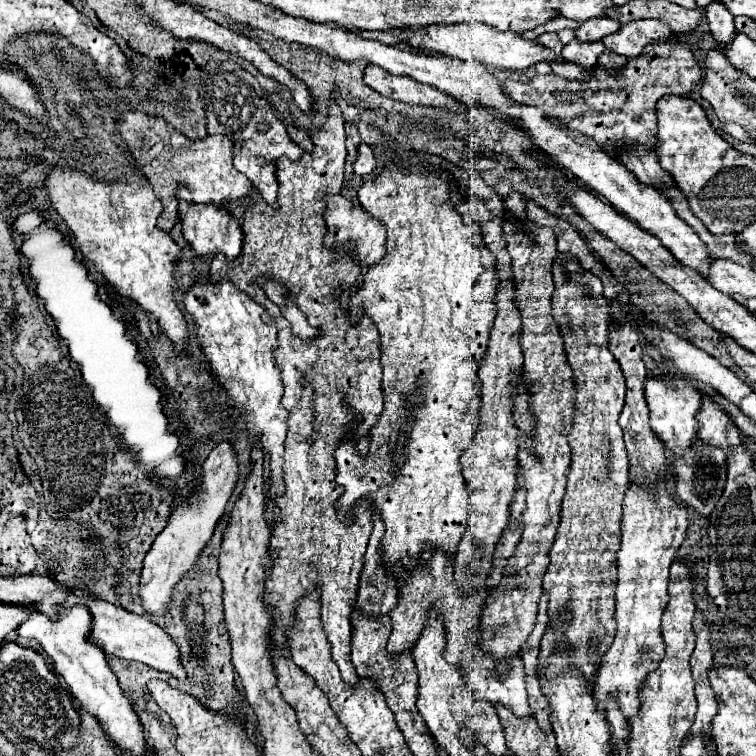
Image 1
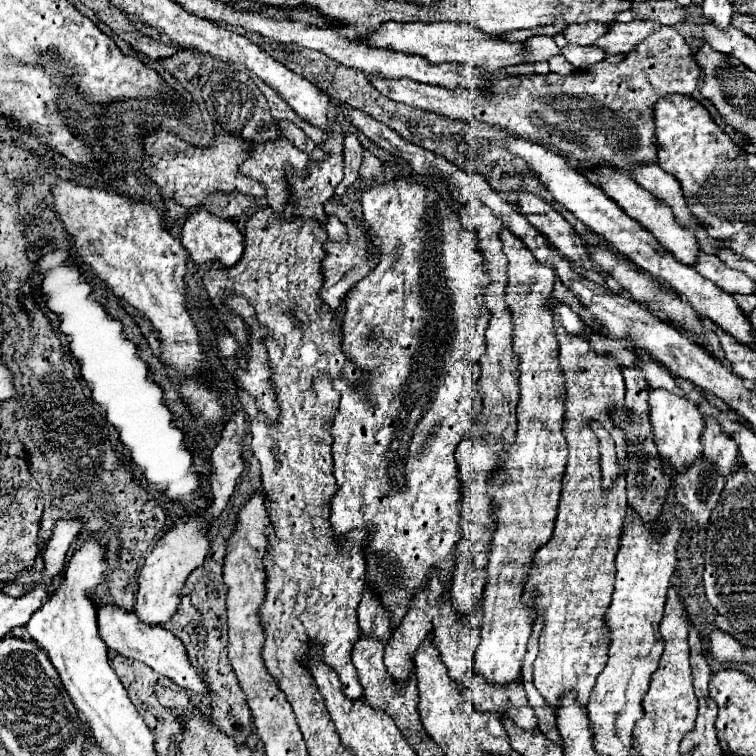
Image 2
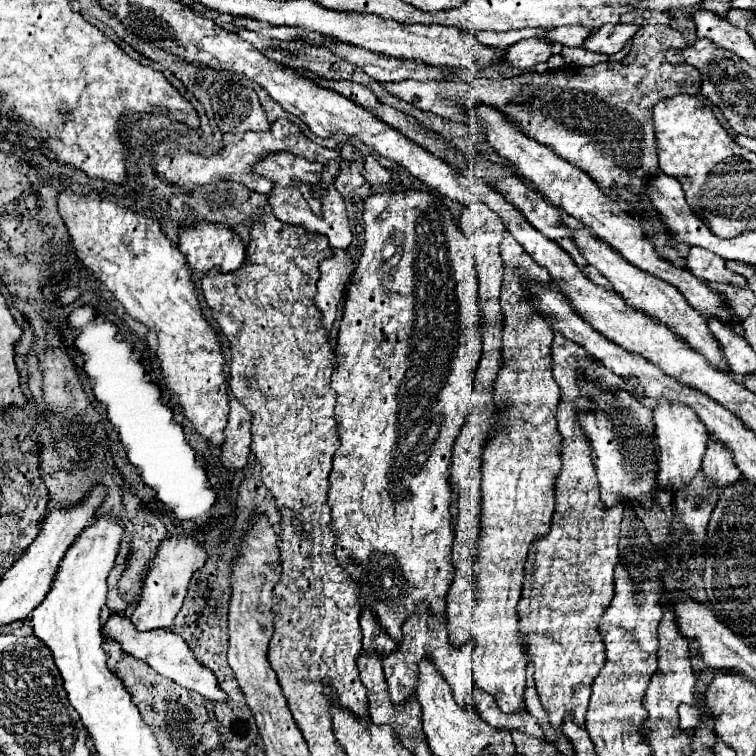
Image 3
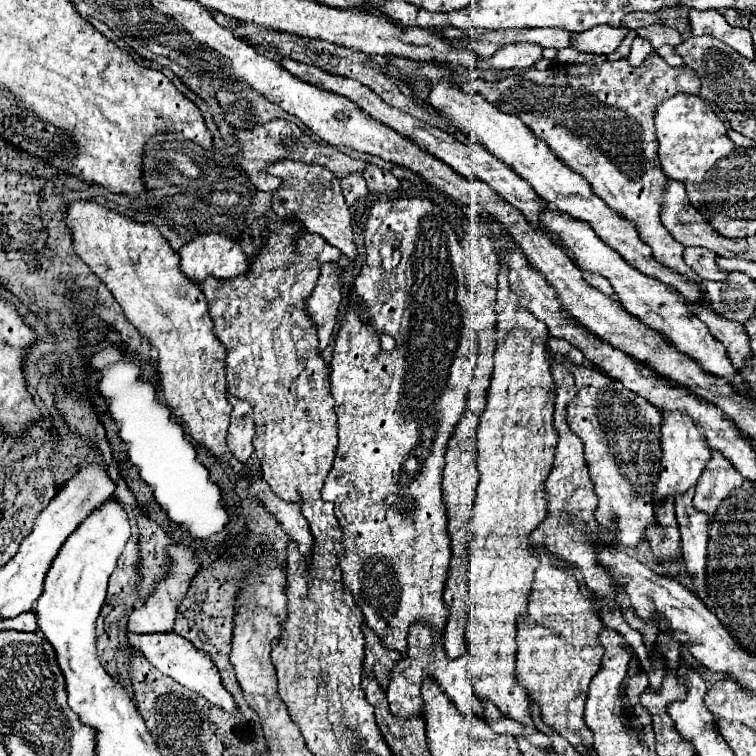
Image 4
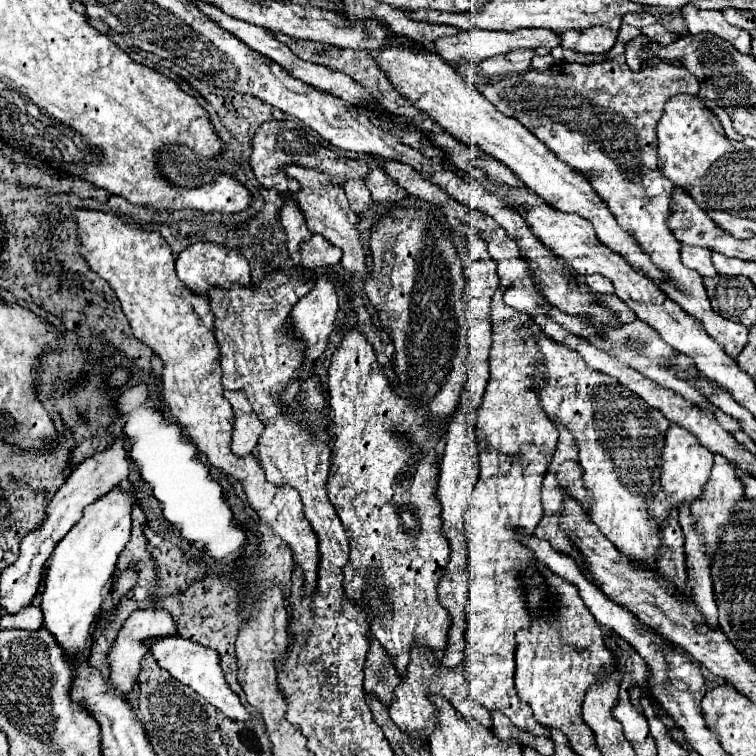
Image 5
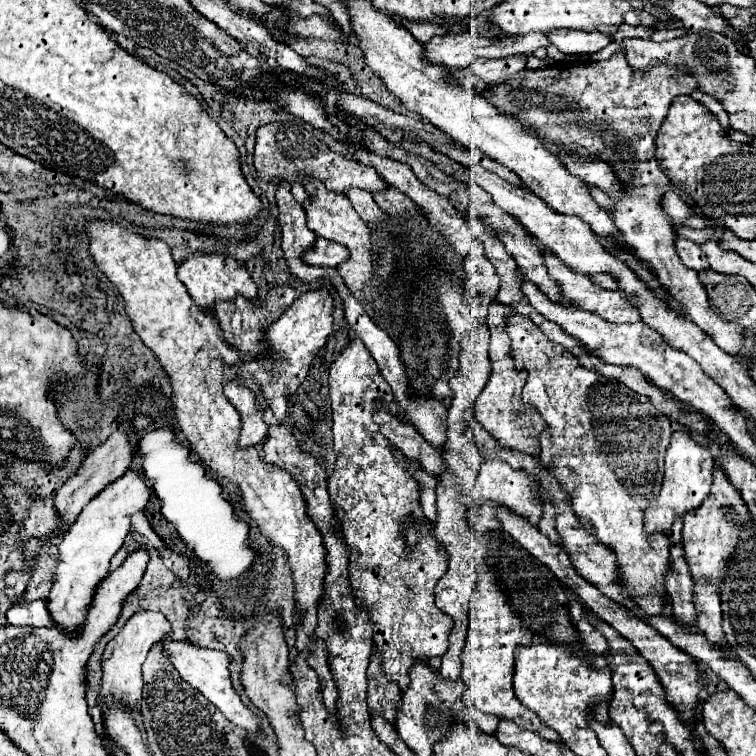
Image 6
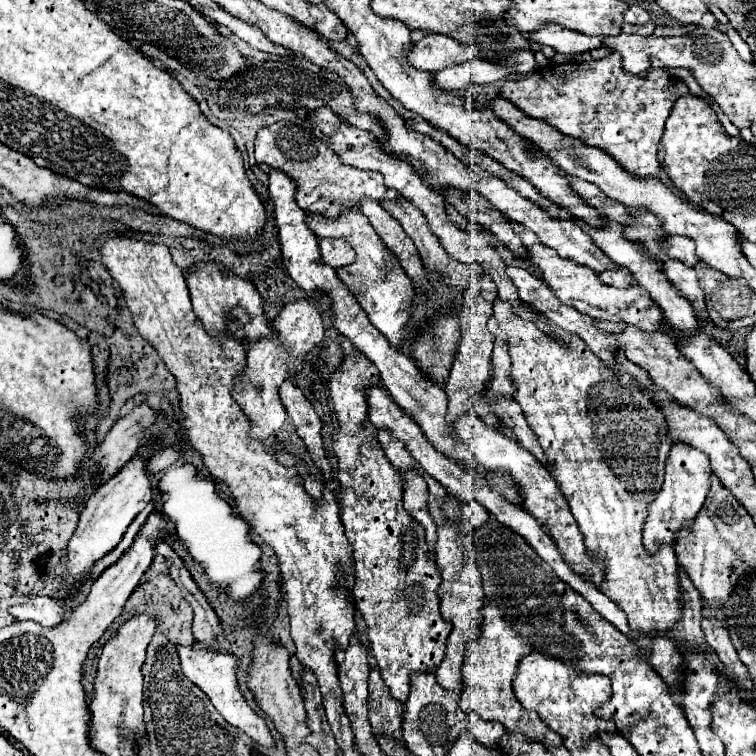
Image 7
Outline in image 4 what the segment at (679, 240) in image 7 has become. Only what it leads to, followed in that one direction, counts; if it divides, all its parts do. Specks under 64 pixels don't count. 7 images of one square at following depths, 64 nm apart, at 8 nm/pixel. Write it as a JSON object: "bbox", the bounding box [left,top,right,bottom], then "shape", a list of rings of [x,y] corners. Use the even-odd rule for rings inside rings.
{"bbox":[684,248,728,280],"shape":[[[686,248],[684,262],[702,278],[702,280],[726,280],[728,274],[716,264],[716,254],[708,248]]]}

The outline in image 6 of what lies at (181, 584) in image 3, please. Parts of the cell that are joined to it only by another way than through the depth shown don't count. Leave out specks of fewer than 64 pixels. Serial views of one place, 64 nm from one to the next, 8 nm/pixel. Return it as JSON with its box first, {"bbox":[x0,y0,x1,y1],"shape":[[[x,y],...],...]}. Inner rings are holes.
{"bbox":[100,612,172,708],"shape":[[[136,612],[124,628],[108,642],[104,656],[102,656],[102,686],[100,694],[104,696],[114,696],[124,708],[136,708],[140,698],[142,698],[142,672],[140,666],[146,660],[148,650],[166,638],[172,632],[170,622],[166,620],[164,614],[154,614],[154,612]]]}

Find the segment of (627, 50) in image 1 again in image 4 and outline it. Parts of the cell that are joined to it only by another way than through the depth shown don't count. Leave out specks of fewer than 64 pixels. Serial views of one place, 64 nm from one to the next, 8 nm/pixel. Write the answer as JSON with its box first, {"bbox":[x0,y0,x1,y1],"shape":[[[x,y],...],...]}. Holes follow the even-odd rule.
{"bbox":[572,26,630,54],"shape":[[[596,26],[586,32],[578,32],[572,40],[572,48],[582,50],[582,52],[592,52],[592,54],[612,54],[618,50],[620,42],[626,38],[630,28],[626,26]]]}

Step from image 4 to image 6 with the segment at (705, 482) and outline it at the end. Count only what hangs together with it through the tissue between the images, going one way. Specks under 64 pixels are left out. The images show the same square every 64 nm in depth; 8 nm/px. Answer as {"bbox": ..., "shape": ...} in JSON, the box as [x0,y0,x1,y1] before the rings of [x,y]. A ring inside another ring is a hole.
{"bbox":[682,464,750,586],"shape":[[[718,464],[714,466],[712,474],[714,474],[714,482],[704,504],[700,504],[696,512],[688,512],[688,516],[684,516],[682,538],[684,538],[684,558],[690,566],[692,578],[720,586],[728,570],[728,558],[734,554],[740,542],[738,534],[744,528],[742,524],[750,520],[750,512],[740,492],[736,492],[734,484],[728,480],[728,476],[724,476],[724,470]]]}

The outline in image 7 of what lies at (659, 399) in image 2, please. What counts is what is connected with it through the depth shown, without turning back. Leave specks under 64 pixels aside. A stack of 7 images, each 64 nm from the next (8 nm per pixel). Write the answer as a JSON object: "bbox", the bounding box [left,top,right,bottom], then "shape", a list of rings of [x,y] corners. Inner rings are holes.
{"bbox":[644,442,710,552],"shape":[[[674,442],[666,460],[666,478],[662,484],[662,490],[658,492],[656,500],[650,502],[648,506],[648,516],[644,524],[644,546],[648,552],[656,552],[662,544],[674,544],[682,526],[690,520],[696,518],[700,512],[708,488],[710,488],[710,460],[704,452],[684,444],[684,442]]]}

